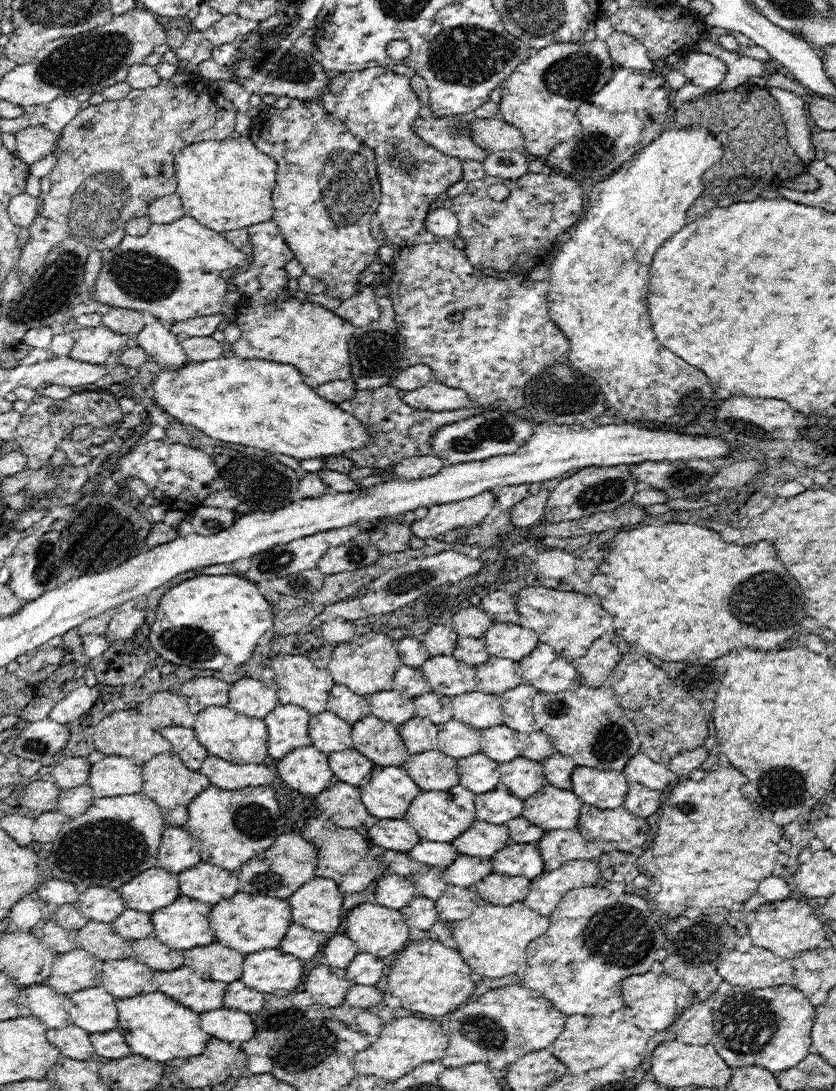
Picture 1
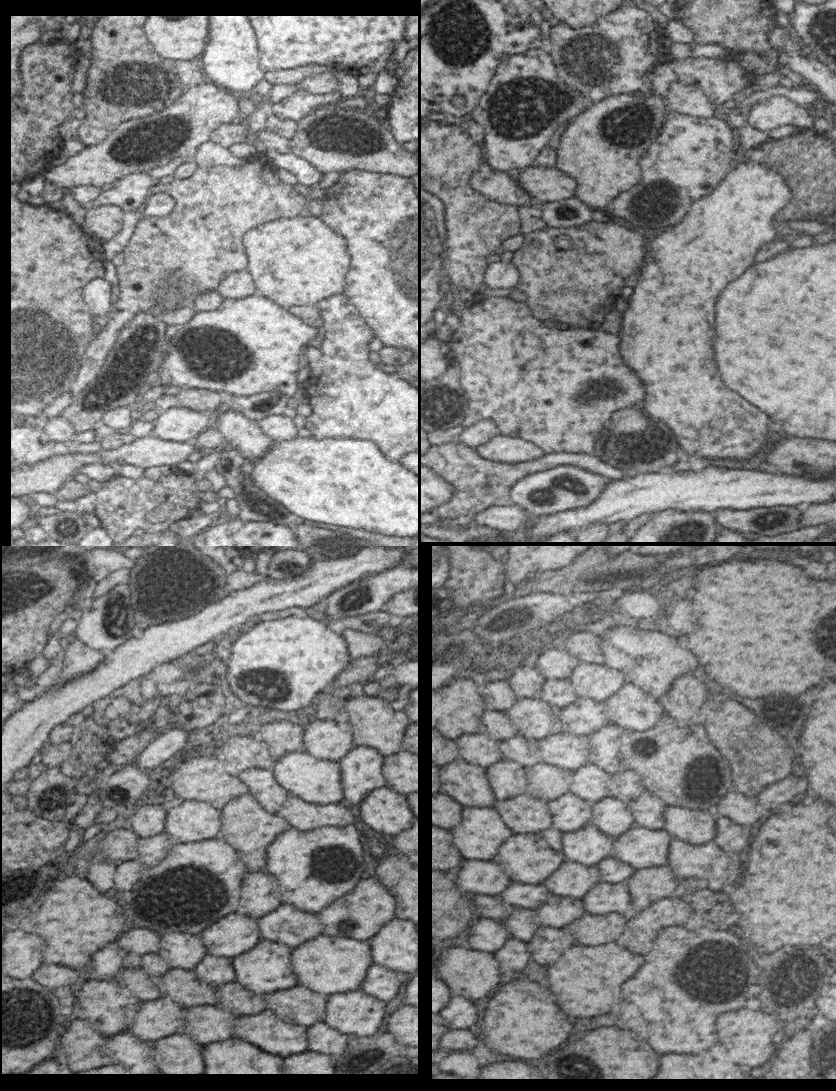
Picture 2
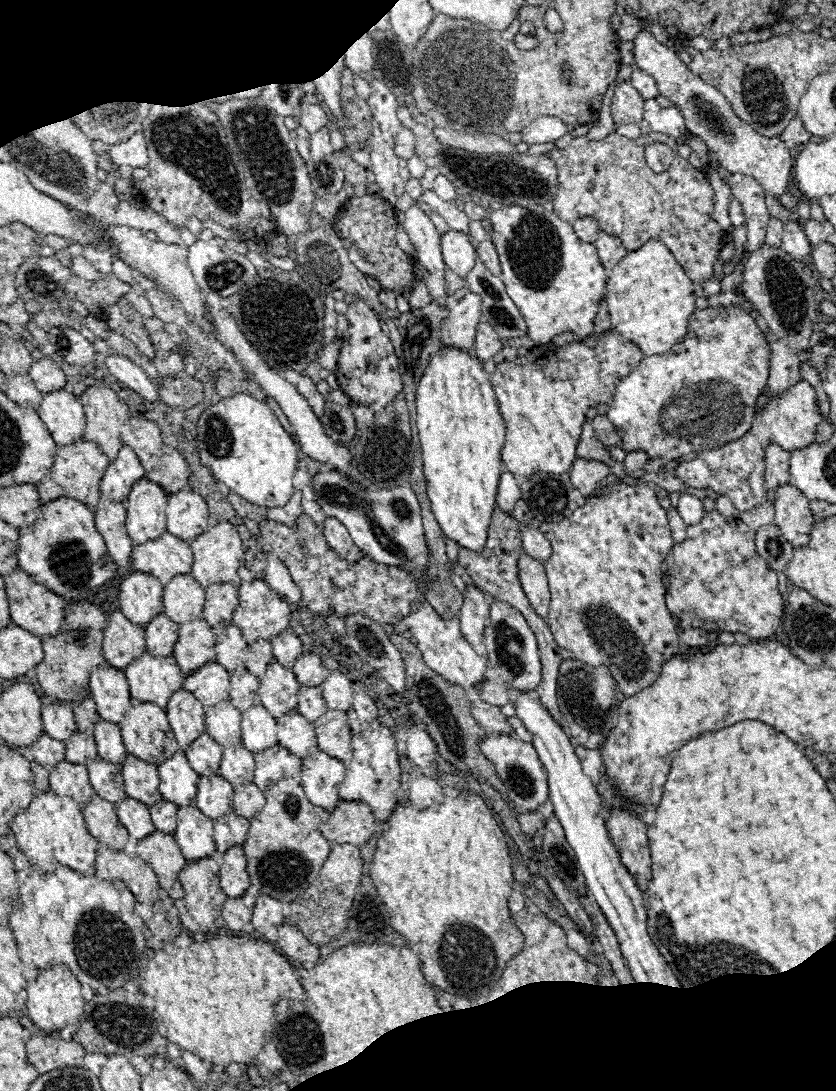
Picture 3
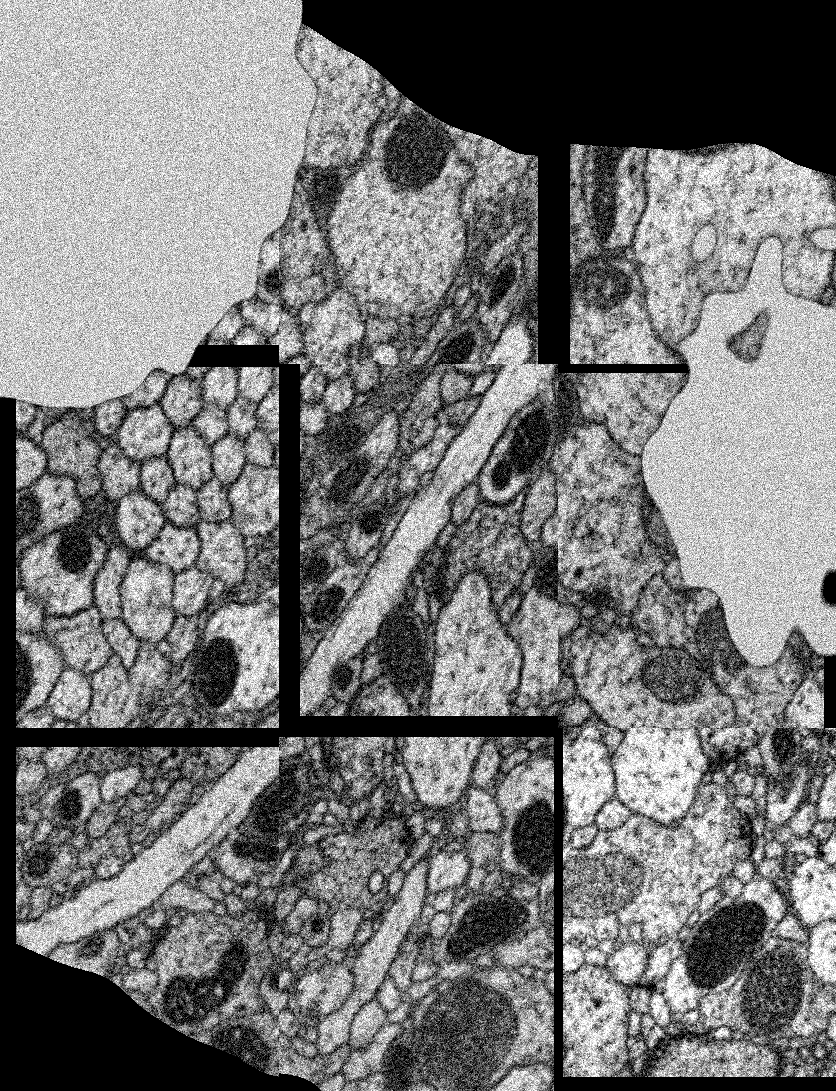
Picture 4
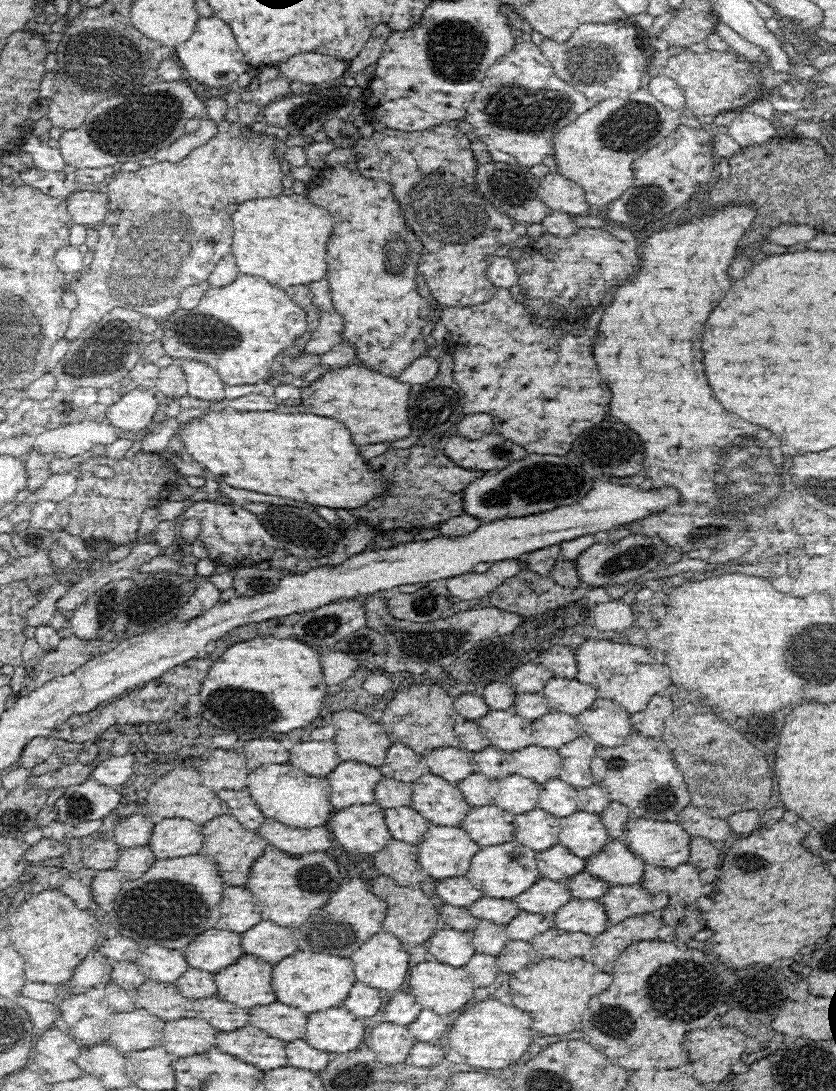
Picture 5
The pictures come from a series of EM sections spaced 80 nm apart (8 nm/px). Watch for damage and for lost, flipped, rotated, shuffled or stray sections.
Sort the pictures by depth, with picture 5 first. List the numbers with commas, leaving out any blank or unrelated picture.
5, 4, 1, 2, 3

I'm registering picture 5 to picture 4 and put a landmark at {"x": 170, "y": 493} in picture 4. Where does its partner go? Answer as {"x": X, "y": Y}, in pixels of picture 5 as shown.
{"x": 398, "y": 806}

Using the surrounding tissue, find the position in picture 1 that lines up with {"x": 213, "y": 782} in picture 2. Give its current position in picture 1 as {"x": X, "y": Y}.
{"x": 136, "y": 735}

